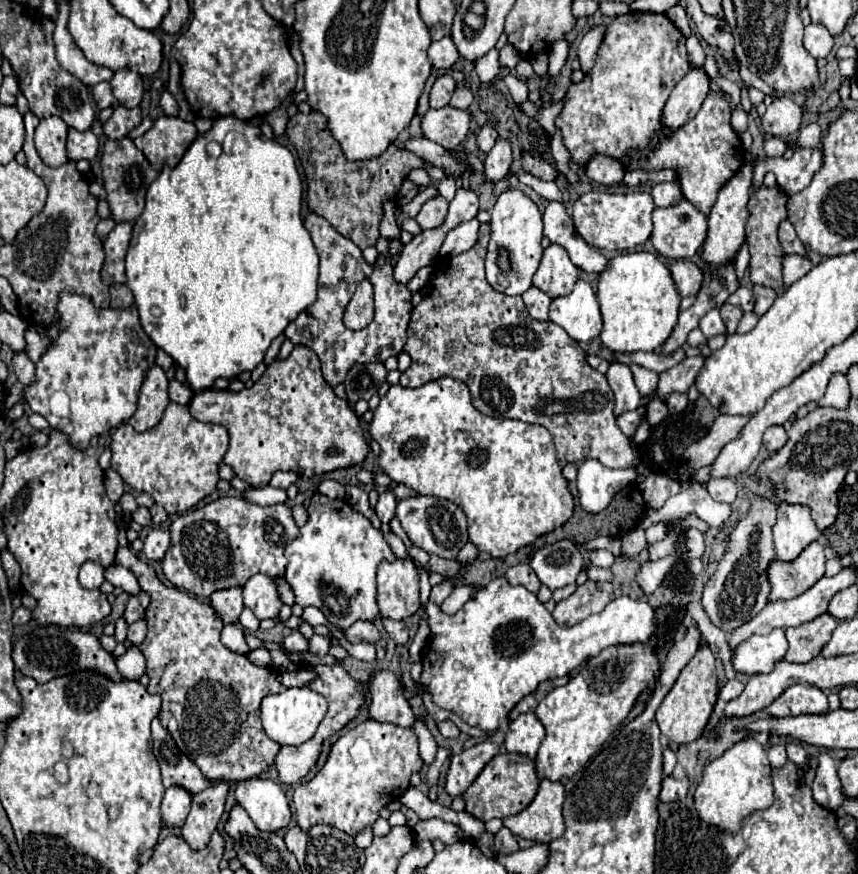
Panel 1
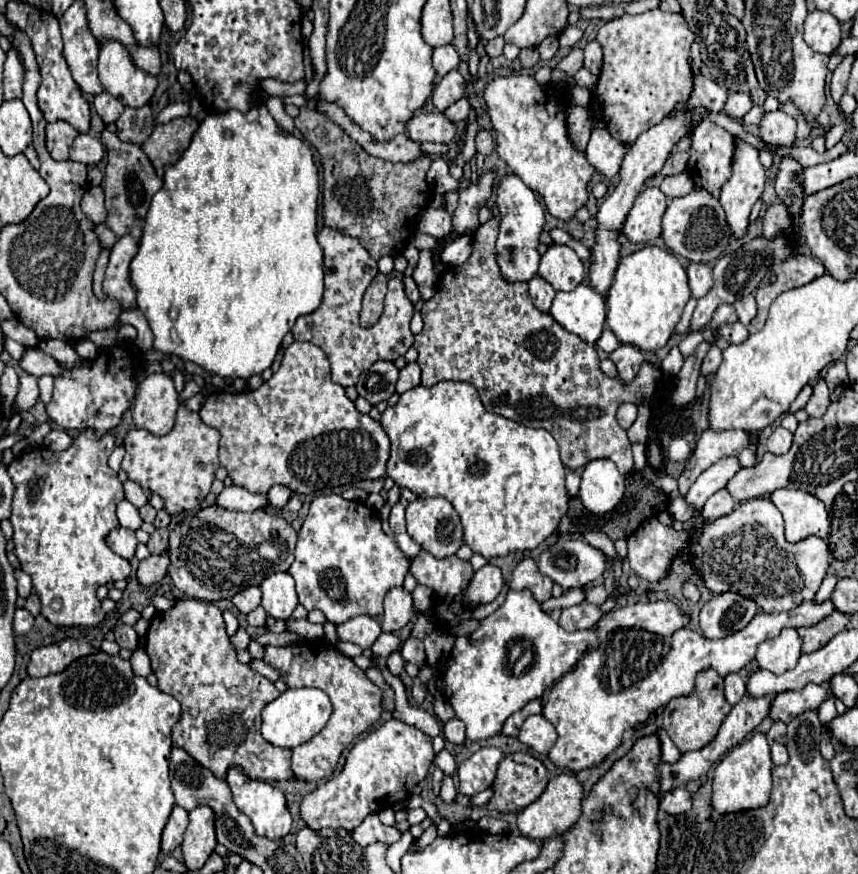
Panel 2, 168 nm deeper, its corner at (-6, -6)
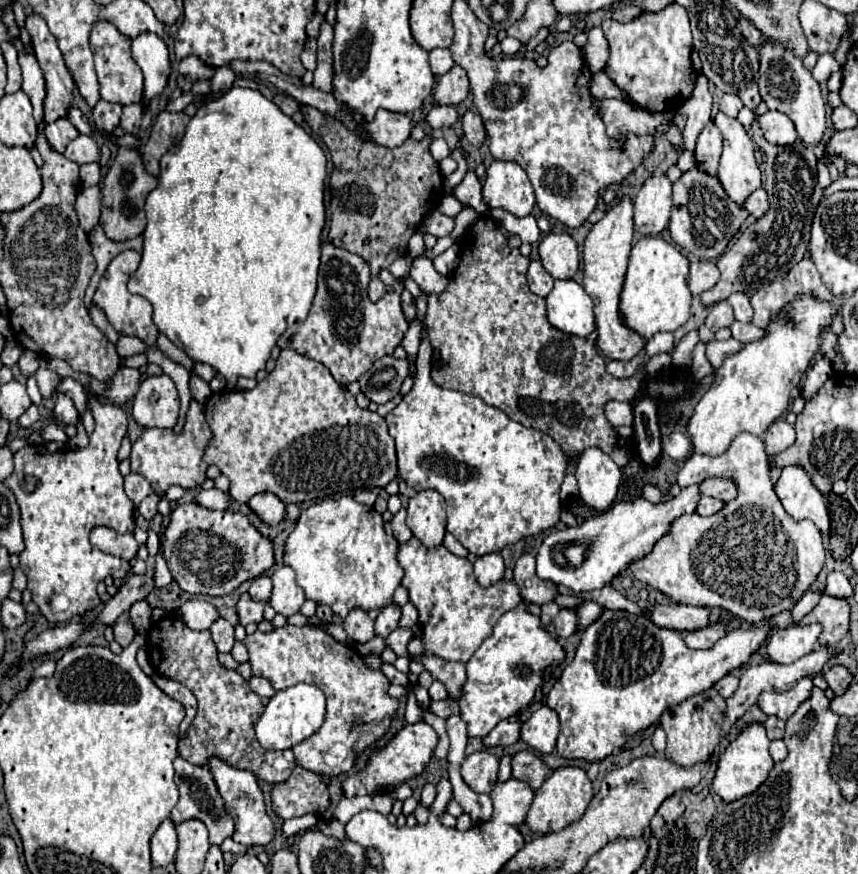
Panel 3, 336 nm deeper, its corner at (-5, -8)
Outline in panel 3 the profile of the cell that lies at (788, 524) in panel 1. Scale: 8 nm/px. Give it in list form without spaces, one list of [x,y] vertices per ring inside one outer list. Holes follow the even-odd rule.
[[[786,466],[774,486],[784,510],[796,520],[812,520],[826,536],[830,532],[830,514],[826,498],[810,482],[808,474],[798,466]]]

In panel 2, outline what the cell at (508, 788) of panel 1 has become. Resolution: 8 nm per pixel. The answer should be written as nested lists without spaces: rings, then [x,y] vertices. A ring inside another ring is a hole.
[[[509,754],[503,758],[503,762],[499,764],[499,770],[497,770],[497,776],[495,776],[495,782],[493,782],[493,798],[489,800],[487,804],[487,810],[497,810],[497,812],[517,812],[519,808],[525,808],[529,806],[531,802],[535,802],[541,792],[545,790],[549,782],[549,776],[547,776],[547,768],[545,764],[531,756],[531,754]]]

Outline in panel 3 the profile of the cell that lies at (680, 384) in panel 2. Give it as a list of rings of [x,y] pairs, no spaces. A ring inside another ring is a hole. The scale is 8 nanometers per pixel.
[[[722,300],[718,304],[714,304],[710,308],[710,314],[706,318],[706,326],[712,330],[712,332],[718,332],[720,328],[730,328],[734,322],[734,314],[732,314],[732,306]]]

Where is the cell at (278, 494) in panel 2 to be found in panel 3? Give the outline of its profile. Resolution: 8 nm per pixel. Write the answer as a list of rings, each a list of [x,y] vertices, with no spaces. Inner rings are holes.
[[[270,492],[256,494],[248,504],[268,524],[278,524],[286,516],[286,504],[276,494]]]

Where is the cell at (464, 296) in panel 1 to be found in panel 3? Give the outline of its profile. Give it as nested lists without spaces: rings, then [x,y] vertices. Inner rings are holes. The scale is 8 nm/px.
[[[480,216],[472,226],[470,236],[472,238],[466,238],[466,242],[470,240],[472,258],[460,258],[460,264],[446,290],[428,296],[424,326],[432,350],[438,352],[438,360],[432,362],[432,380],[442,388],[480,396],[488,406],[500,408],[508,418],[550,434],[574,464],[586,446],[598,446],[600,450],[606,450],[606,454],[610,454],[620,468],[624,468],[628,464],[628,452],[616,448],[620,436],[616,428],[606,422],[604,406],[610,400],[634,402],[642,380],[646,378],[646,370],[642,368],[630,378],[612,378],[604,368],[602,354],[588,344],[586,338],[578,338],[550,326],[546,320],[544,300],[534,296],[526,284],[530,258],[522,256],[516,248],[508,248],[506,236],[494,218]]]

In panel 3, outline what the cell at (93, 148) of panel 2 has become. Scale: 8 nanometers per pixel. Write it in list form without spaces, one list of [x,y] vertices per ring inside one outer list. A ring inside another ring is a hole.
[[[78,136],[76,140],[72,140],[68,146],[66,146],[66,152],[64,156],[76,164],[88,164],[88,162],[98,162],[98,146],[94,142],[92,136]]]

